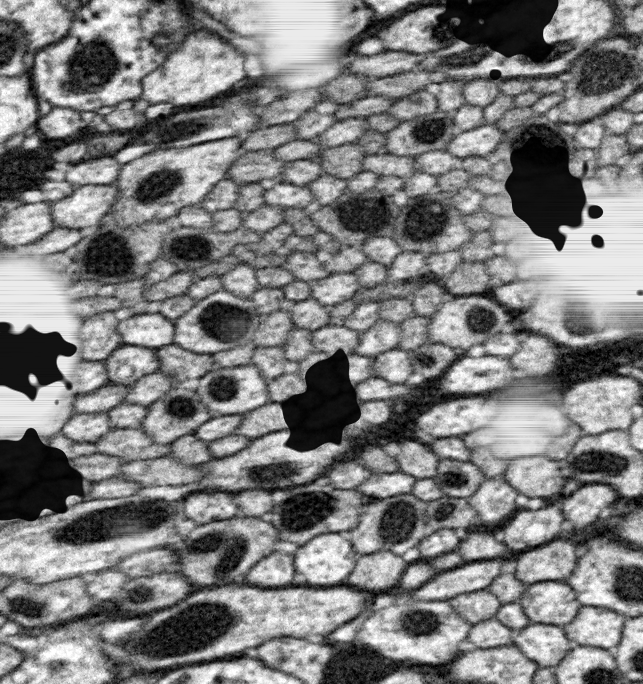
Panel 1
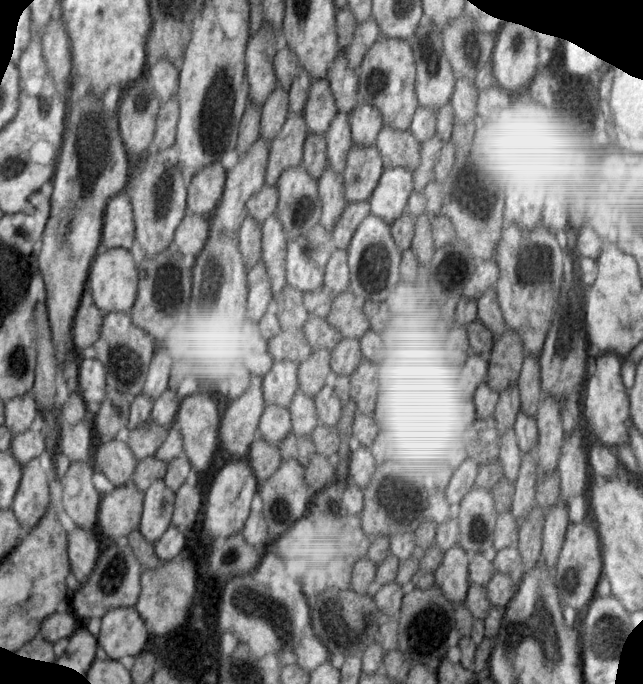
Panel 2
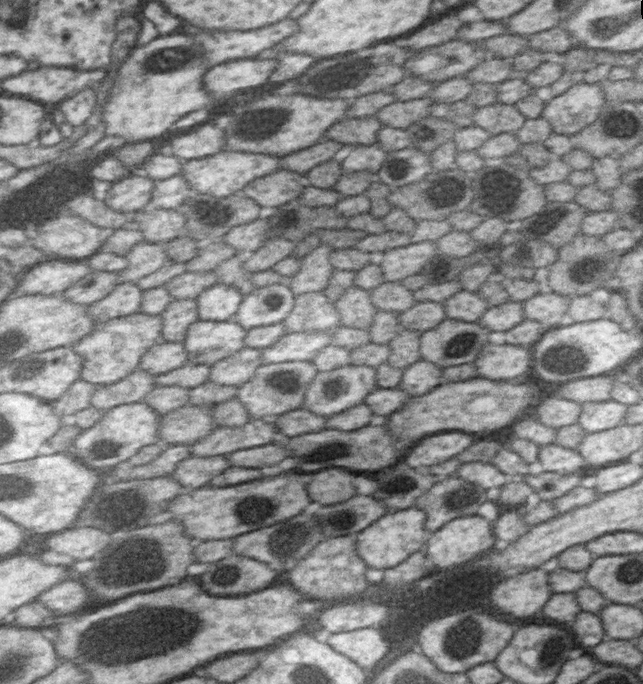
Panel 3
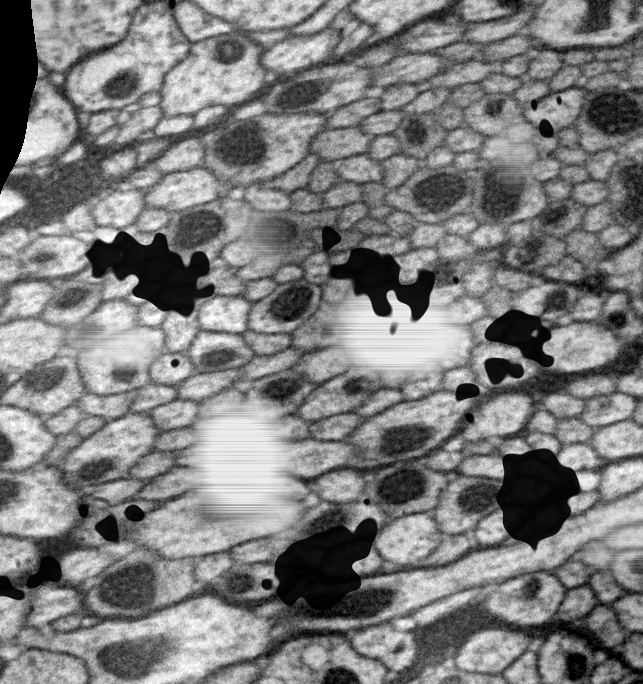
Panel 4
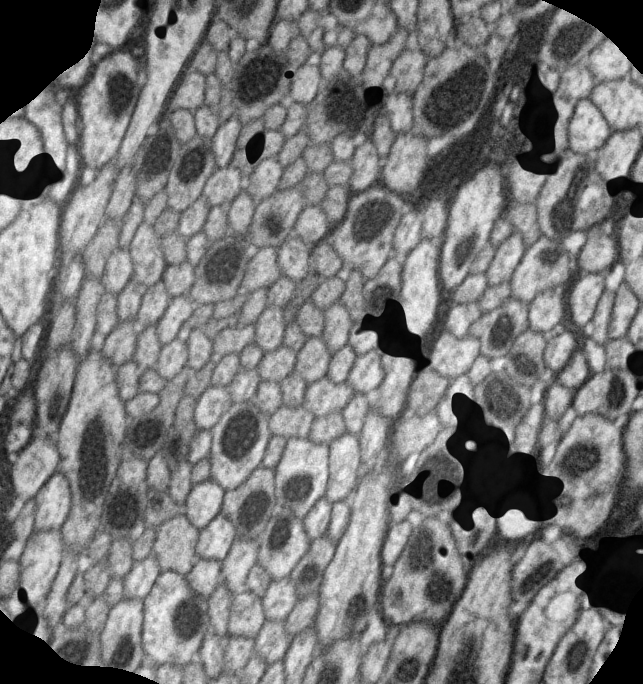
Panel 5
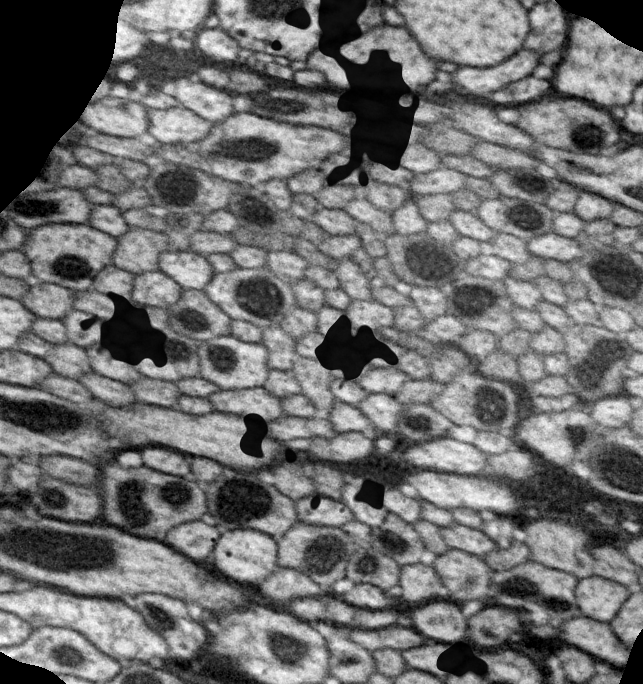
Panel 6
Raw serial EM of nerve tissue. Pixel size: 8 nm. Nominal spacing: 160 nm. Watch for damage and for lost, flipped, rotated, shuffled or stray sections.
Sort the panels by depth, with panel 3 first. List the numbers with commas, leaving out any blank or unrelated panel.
3, 4, 2, 1, 6, 5

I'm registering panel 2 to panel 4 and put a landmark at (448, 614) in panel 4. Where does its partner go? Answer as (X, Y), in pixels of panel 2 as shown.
(27, 299)

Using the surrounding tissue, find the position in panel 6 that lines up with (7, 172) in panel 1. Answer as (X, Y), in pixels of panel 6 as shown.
(146, 68)

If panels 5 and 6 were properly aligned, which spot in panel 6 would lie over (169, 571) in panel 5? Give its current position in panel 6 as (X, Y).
(102, 240)

